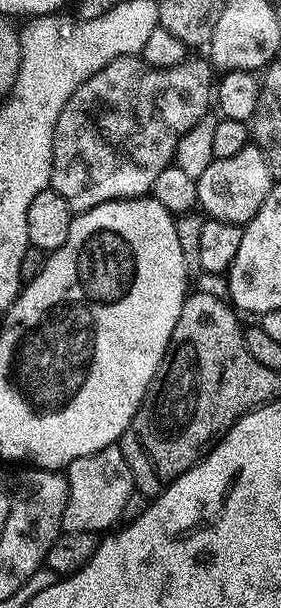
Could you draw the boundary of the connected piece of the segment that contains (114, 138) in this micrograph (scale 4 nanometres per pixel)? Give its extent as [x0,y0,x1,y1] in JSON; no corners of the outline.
[51,54,215,212]

